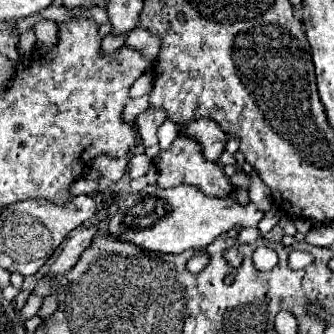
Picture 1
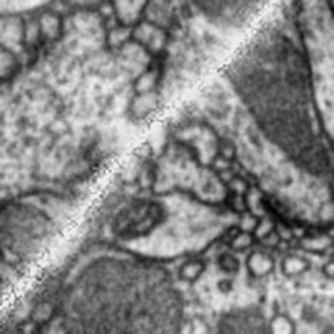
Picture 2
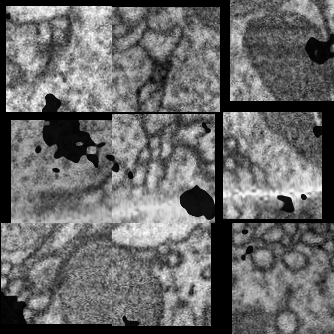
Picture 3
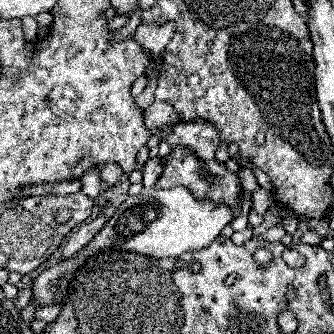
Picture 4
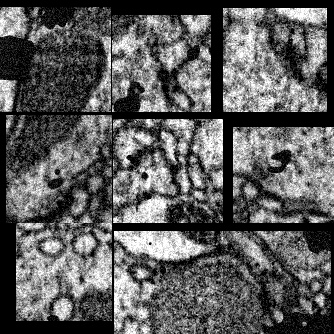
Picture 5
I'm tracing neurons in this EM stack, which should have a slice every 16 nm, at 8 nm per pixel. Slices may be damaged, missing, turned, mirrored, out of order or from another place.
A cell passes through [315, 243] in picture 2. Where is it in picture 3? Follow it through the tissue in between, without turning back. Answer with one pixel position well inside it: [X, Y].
[310, 238]

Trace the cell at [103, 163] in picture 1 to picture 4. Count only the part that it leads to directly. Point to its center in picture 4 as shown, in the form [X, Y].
[109, 175]

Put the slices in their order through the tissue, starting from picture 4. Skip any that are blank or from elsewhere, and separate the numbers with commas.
4, 3, 5, 2, 1

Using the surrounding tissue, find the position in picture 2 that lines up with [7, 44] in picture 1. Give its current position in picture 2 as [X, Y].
[12, 39]

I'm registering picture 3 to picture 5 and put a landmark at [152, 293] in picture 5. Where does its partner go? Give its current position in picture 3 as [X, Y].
[161, 279]

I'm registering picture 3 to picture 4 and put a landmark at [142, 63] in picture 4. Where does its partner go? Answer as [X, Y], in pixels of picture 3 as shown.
[149, 68]

